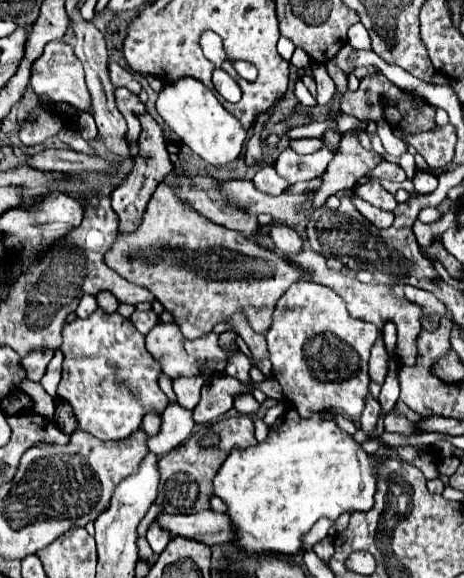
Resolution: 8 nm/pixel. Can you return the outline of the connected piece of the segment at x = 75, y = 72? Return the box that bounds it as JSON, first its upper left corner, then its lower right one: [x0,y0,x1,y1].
[31,40,91,112]

